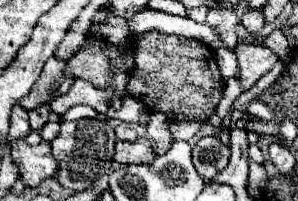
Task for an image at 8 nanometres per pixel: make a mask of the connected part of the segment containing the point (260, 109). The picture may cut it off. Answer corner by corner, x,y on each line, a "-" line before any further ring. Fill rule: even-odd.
253,102
248,107
248,113
253,114
261,120
272,121
273,112
260,102

